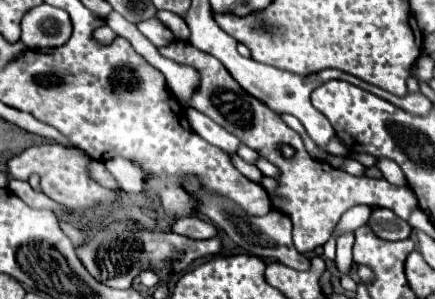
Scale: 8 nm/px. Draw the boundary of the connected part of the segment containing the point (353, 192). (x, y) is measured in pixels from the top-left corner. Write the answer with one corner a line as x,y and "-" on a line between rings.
176,40
160,48
160,54
176,62
194,66
202,76
198,90
194,92
192,100
186,106
196,108
202,114
210,116
216,124
220,124
222,128
238,136
242,144
250,146
262,158
270,160
274,166
280,168
282,172
278,178
280,188
270,198
276,210
282,210
284,214
292,218
292,224
294,224
292,236
294,236
294,246
298,252
312,252
316,246
322,246
330,238
340,216
356,204
366,204
366,206
378,204
382,208
394,210
402,218
408,218
412,214
412,208
418,208
416,194
408,186
396,188
394,184
388,184
388,180
352,176
348,172
332,168
330,164
314,160
306,152
300,134
288,128
280,120
280,116
272,112
266,104
254,100
254,96
244,92
240,84
228,74
224,64
220,64
220,60
216,60
214,56
208,56
206,52
198,52
198,48
192,48
192,44
182,42
182,40

